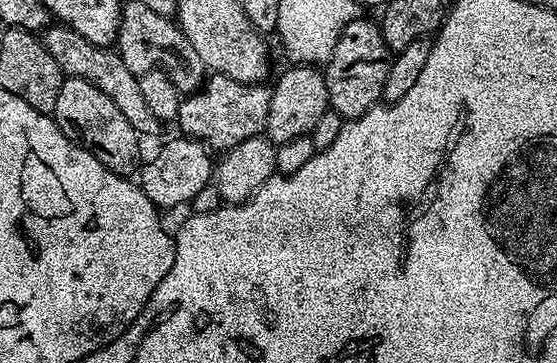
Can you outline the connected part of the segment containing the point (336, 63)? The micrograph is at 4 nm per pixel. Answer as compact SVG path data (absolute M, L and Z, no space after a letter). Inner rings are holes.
M354 19L345 24L341 38L331 46L330 55L323 65L330 110L341 119L362 117L369 109L382 100L387 71L391 60L391 50L381 34L381 26L376 20Z

